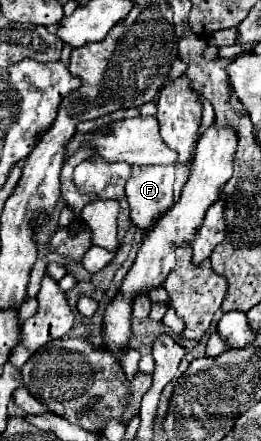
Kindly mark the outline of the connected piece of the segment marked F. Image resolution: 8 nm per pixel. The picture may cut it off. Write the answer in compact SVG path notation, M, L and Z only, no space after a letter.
M132 166L126 182L130 218L142 230L174 204L174 166Z

